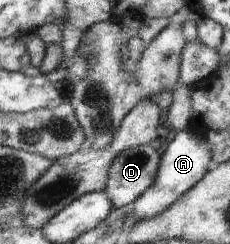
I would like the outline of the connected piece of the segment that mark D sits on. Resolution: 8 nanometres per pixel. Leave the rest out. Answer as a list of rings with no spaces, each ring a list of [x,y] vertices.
[[[154,144],[140,145],[119,152],[110,163],[105,187],[103,188],[105,195],[111,202],[112,209],[126,207],[131,202],[134,202],[136,198],[140,197],[141,194],[152,184],[152,182],[156,180],[160,161],[161,155],[156,151],[156,145]]]

